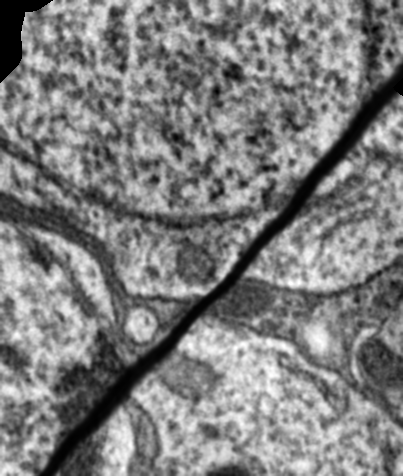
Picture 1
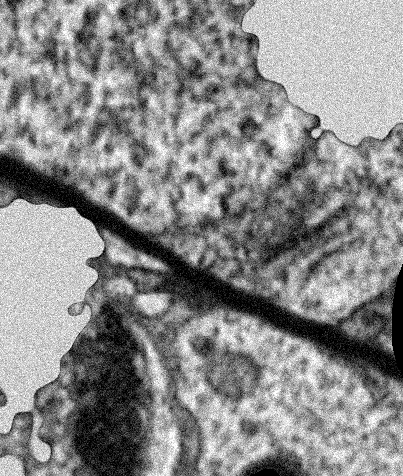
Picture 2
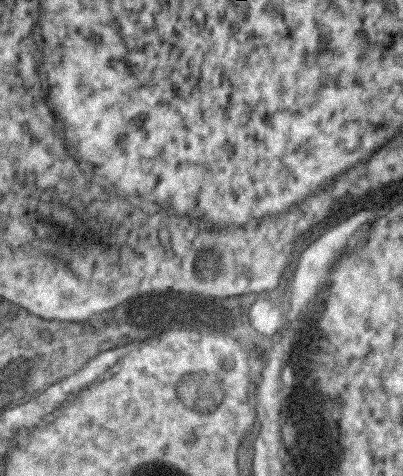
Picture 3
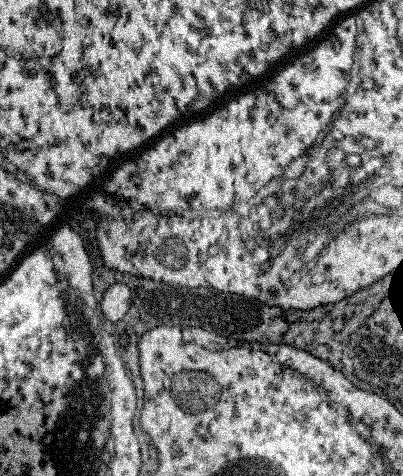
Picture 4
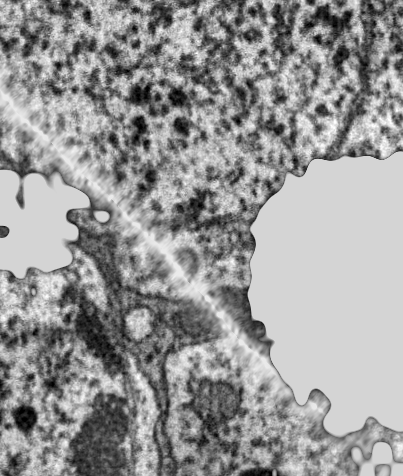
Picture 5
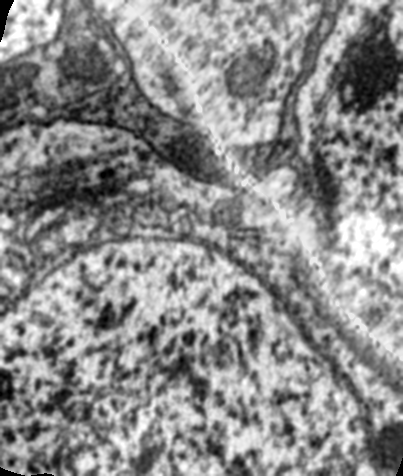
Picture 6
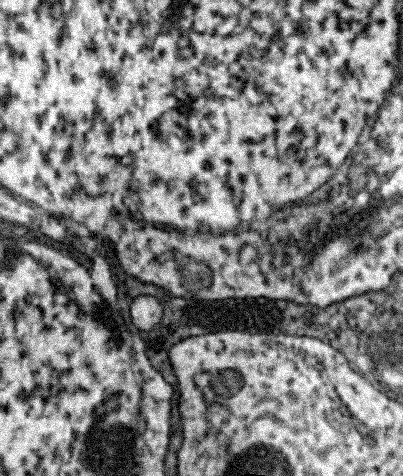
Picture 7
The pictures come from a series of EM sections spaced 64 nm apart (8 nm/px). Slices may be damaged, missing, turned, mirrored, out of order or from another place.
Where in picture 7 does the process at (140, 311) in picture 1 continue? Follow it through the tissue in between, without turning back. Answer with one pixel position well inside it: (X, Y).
(146, 312)

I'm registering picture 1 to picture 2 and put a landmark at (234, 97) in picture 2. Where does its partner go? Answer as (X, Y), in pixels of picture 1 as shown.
(274, 101)

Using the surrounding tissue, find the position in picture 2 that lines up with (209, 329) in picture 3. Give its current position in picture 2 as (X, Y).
(217, 309)

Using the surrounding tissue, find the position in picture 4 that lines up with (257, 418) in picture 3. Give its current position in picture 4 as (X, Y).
(135, 416)

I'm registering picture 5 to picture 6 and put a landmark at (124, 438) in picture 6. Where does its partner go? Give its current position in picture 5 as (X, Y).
(195, 19)

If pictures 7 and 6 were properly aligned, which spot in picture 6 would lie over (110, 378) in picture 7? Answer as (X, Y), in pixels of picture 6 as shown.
(343, 127)

